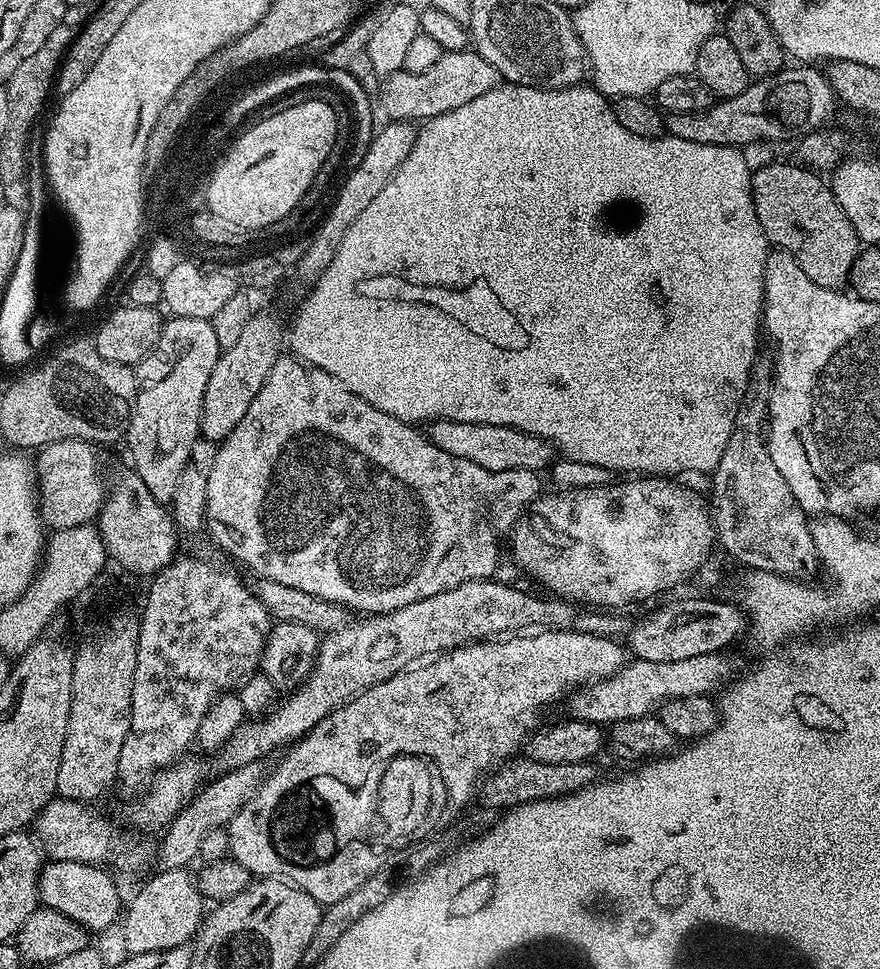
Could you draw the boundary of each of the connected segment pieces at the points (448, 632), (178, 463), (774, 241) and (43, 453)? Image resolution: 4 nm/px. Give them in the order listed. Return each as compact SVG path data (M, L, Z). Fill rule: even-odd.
M496 578L471 580L464 582L462 586L456 586L454 590L446 590L442 594L410 602L410 606L402 606L393 612L368 614L363 618L356 618L360 620L354 621L353 624L352 621L345 623L344 627L327 633L321 639L320 649L316 652L316 664L307 680L295 692L281 699L263 718L252 718L241 724L239 730L228 739L228 743L222 749L225 764L223 767L231 770L263 761L263 756L270 755L275 748L280 748L283 744L291 745L303 738L319 720L323 720L325 716L355 698L357 692L365 692L376 684L394 678L399 672L425 658L435 658L454 648L463 648L467 644L484 642L489 638L500 638L505 634L516 634L521 630L575 629L577 632L589 632L605 638L620 638L624 631L624 635L629 631L630 624L627 624L620 614L613 614L608 610L588 610L585 611L588 612L585 616L576 616L578 608L575 603L559 598L547 599L531 596L530 593L523 592L520 588L511 588L508 584L499 584Z
M172 316L171 319L161 327L160 337L155 346L147 352L143 360L140 361L135 369L136 379L136 401L132 407L132 417L128 423L128 431L126 433L126 445L128 444L128 452L132 455L131 467L138 474L138 478L142 478L142 482L146 482L146 490L150 490L150 494L159 504L171 505L174 498L174 490L178 490L178 478L182 478L182 470L186 470L190 466L188 460L192 456L192 447L195 446L196 440L201 439L200 423L202 422L202 404L206 398L206 384L210 382L210 374L214 374L214 366L218 362L222 351L220 345L220 336L216 333L215 323L212 320L203 320L202 318L182 318L181 316Z
M799 163L764 164L752 172L754 214L768 244L789 252L802 266L806 278L823 288L843 289L849 283L862 241L856 237L850 218L838 206L831 183L819 171Z
M66 438L39 449L34 467L38 481L38 507L49 529L73 528L92 524L100 515L106 499L104 472L100 469L97 445L90 440Z

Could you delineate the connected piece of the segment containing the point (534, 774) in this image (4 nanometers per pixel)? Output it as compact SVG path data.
M513 758L501 764L483 781L478 796L479 799L484 799L484 802L482 802L484 808L497 810L507 810L530 802L569 796L597 783L596 766L592 762L559 764L558 762L534 762L527 758Z

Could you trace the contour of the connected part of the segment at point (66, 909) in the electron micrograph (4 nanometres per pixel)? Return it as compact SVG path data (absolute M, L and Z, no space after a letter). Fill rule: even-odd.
M55 860L45 863L39 878L39 903L43 907L58 910L72 921L78 922L90 932L110 927L122 912L120 892L107 873L99 865Z

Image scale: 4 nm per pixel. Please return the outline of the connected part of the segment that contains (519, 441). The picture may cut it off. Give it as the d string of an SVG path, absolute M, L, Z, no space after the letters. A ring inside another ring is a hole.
M433 420L427 425L426 435L438 450L446 450L446 454L454 454L454 458L466 458L482 466L482 470L530 470L540 474L543 468L551 466L554 457L554 449L548 441L510 426Z

